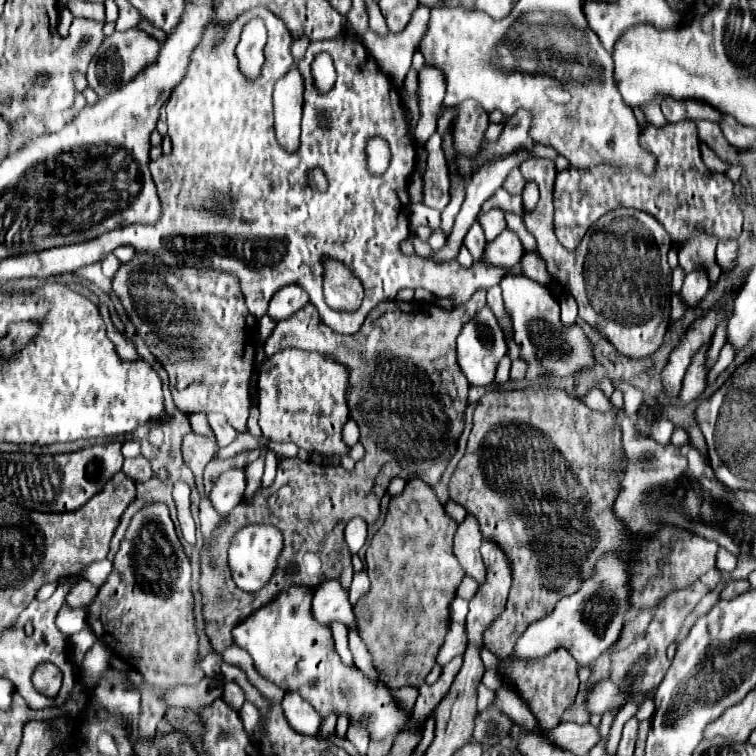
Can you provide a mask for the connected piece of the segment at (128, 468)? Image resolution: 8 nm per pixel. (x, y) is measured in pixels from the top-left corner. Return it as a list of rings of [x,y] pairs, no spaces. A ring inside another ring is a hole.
[[[137,456],[133,460],[125,460],[123,464],[123,472],[133,478],[135,482],[147,482],[153,478],[153,470],[149,466],[149,460],[143,456]]]

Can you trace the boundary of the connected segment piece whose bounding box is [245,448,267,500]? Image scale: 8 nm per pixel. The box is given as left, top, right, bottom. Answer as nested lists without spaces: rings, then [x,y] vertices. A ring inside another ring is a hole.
[[[261,448],[260,457],[254,462],[251,462],[251,464],[247,464],[247,468],[245,468],[245,500],[249,500],[249,498],[251,498],[251,496],[253,496],[261,486],[266,454],[267,450],[265,450],[265,448]]]

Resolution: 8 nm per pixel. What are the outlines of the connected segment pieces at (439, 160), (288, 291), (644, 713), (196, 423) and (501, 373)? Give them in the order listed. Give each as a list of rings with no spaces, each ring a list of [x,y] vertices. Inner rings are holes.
[[[435,132],[435,154],[429,154],[427,158],[427,170],[423,174],[423,182],[425,182],[423,204],[429,208],[443,210],[449,202],[449,170],[443,158],[439,132]]]
[[[289,284],[287,288],[281,288],[273,298],[271,298],[271,304],[269,304],[269,316],[279,322],[279,320],[285,320],[289,318],[291,314],[295,314],[297,310],[305,308],[309,304],[309,296],[303,288],[295,286],[295,284]]]
[[[645,700],[645,702],[641,702],[641,704],[639,704],[635,718],[637,718],[639,722],[643,722],[643,720],[649,720],[649,718],[653,716],[653,710],[655,710],[655,704],[653,704],[653,700]]]
[[[191,412],[191,414],[187,414],[185,418],[187,418],[187,422],[189,422],[189,426],[191,426],[193,432],[199,432],[199,434],[205,434],[205,436],[213,436],[213,434],[209,432],[209,428],[207,428],[205,414],[201,414],[201,412]]]
[[[509,354],[499,362],[499,368],[497,368],[497,376],[495,376],[495,382],[497,384],[503,384],[509,380],[509,370],[511,370],[511,360],[509,360]]]

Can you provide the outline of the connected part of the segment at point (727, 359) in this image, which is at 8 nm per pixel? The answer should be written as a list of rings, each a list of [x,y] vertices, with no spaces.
[[[727,341],[720,351],[717,362],[708,373],[708,384],[715,381],[715,379],[733,362],[734,356],[734,348],[732,344]]]

